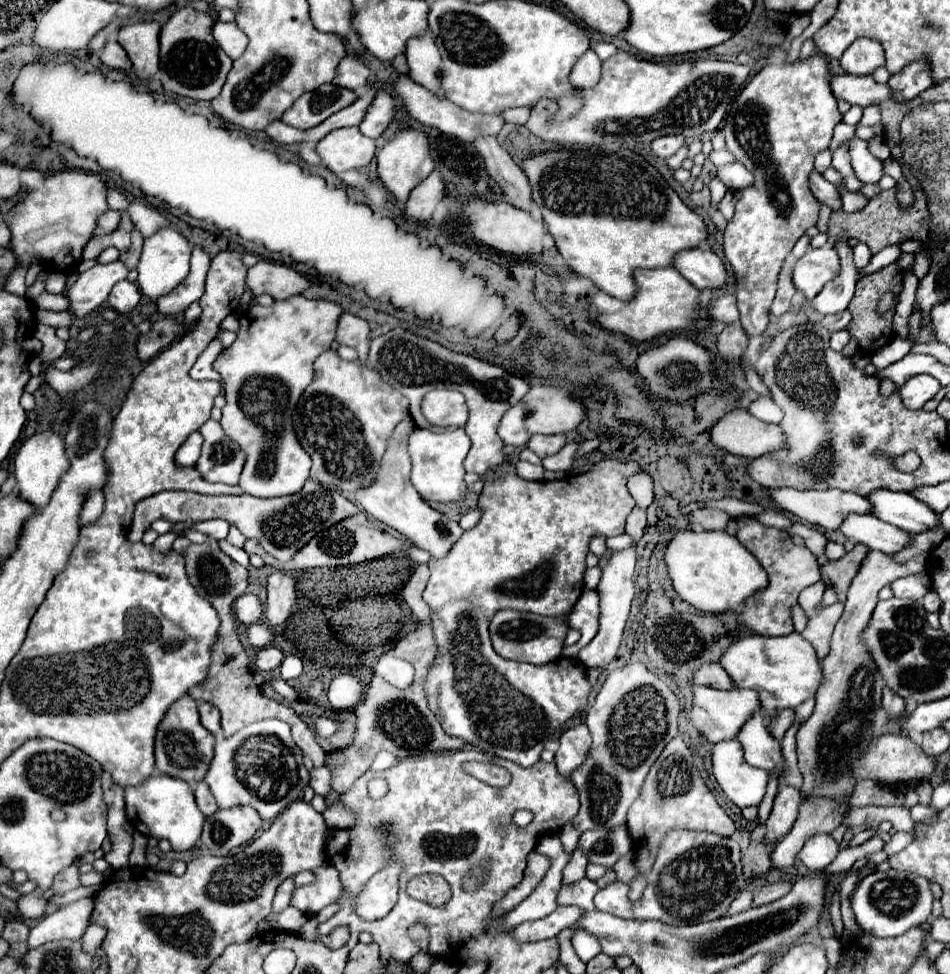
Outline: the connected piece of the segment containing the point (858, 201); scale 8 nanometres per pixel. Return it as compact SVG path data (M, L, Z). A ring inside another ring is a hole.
M852 192L851 197L848 197L848 199L842 196L842 201L843 200L842 209L844 209L844 211L848 211L845 210L845 208L847 209L847 207L852 207L852 213L863 209L868 202L868 199L858 192Z

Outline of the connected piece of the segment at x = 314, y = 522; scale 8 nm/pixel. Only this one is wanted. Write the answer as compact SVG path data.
M308 480L298 494L282 498L254 498L248 494L240 496L204 496L196 492L158 492L136 504L132 526L128 532L130 542L141 541L144 532L154 520L164 518L172 522L202 522L210 518L224 518L234 524L246 538L256 538L268 554L280 562L288 562L304 544L310 542L320 530L342 522L344 518L358 514L358 506L346 500L336 490L324 488L322 484Z

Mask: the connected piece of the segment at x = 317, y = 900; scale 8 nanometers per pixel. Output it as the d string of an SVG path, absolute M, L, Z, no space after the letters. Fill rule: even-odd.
M318 866L318 870L314 870L312 874L316 876L316 880L296 888L290 898L290 906L308 912L308 916L314 916L324 906L335 903L343 896L342 883L334 866Z

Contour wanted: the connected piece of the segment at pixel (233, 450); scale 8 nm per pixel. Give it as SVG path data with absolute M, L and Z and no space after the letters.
M212 420L200 428L206 438L202 444L202 454L196 462L196 470L208 482L238 484L244 466L244 452L232 440L212 442Z

